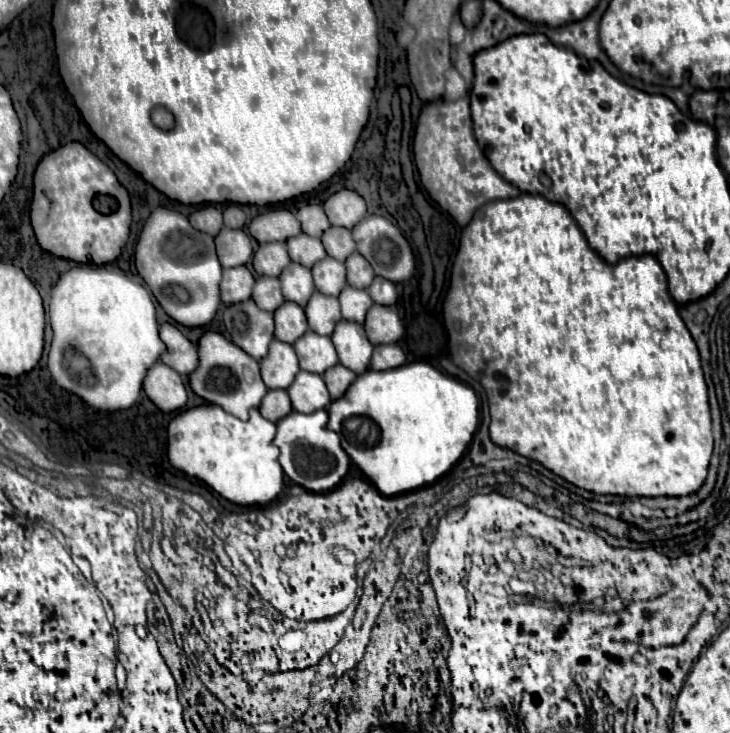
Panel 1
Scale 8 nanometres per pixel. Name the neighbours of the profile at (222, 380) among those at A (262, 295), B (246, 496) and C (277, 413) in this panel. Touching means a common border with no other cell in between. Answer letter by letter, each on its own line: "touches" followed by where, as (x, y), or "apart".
A: apart
B: touches (231, 413)
C: touches (262, 398)

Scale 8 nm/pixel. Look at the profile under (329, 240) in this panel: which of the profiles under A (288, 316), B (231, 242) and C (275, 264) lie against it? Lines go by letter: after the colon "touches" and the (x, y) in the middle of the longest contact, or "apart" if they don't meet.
A: apart
B: apart
C: apart

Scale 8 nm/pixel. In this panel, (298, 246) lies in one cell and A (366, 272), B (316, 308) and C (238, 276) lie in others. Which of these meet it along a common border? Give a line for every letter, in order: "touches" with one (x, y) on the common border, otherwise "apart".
A: apart
B: apart
C: apart

